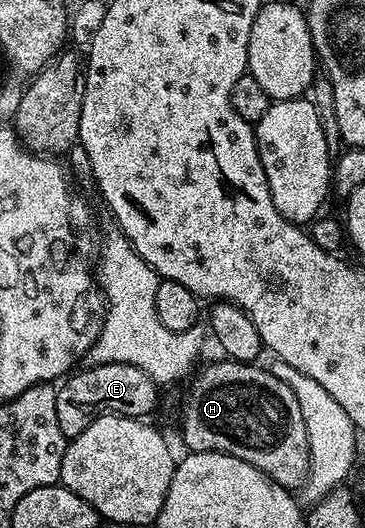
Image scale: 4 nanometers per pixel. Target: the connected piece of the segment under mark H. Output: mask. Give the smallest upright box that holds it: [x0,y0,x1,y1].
[182,360,310,492]

